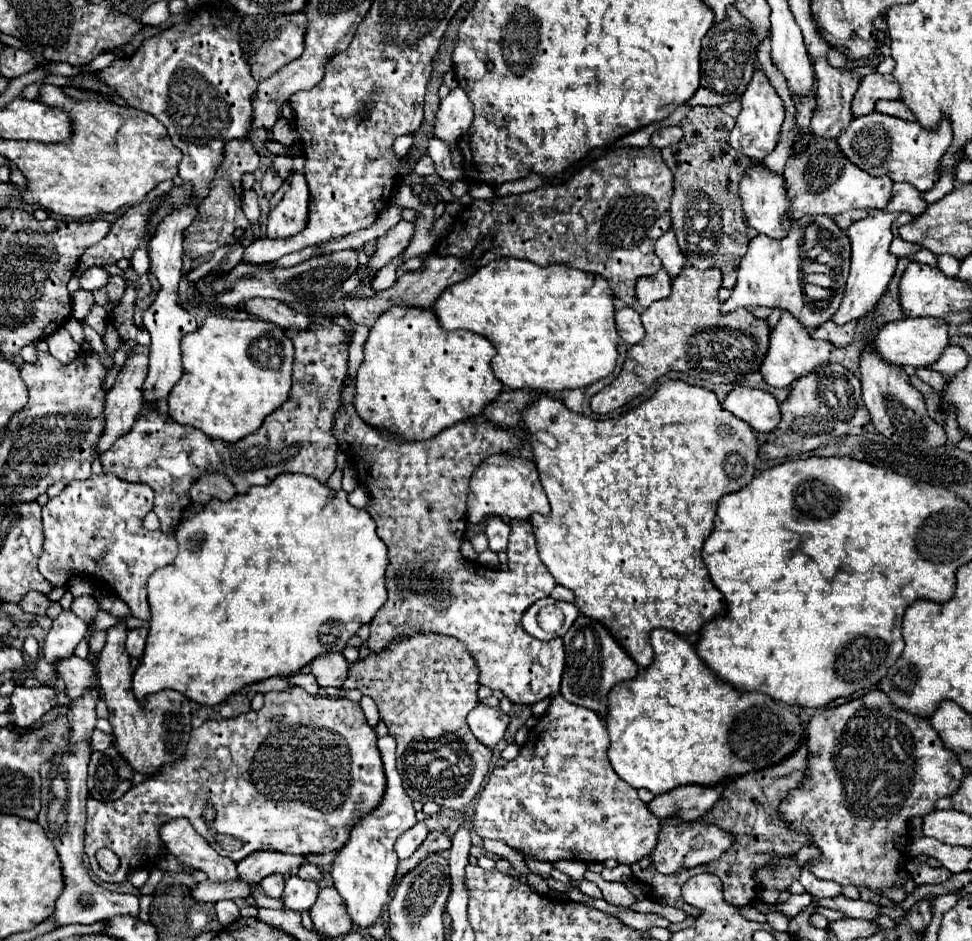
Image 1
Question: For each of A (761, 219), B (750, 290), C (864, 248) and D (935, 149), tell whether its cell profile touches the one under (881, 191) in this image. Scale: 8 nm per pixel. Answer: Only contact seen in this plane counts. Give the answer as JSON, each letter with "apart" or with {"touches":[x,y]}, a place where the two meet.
{"A":{"touches":[787,197]},"B":{"touches":[813,214]},"C":{"touches":[877,208]},"D":{"touches":[860,167]}}

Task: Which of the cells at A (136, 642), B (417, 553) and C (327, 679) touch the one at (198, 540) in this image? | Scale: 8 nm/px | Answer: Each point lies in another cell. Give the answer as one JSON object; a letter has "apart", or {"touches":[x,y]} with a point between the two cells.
{"A":{"touches":[145,644]},"B":{"touches":[388,560]},"C":{"touches":[323,653]}}

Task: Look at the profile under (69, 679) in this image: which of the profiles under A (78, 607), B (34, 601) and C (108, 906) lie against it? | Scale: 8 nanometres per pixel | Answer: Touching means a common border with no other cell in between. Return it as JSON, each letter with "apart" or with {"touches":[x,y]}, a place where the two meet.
{"A":"apart","B":"apart","C":{"touches":[85,695]}}

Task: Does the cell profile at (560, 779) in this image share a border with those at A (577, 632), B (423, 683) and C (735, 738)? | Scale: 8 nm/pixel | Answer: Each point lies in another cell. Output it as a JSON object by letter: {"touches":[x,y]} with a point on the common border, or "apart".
{"A":{"touches":[581,705]},"B":{"touches":[473,802]},"C":{"touches":[609,760]}}

